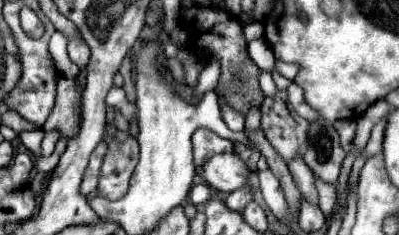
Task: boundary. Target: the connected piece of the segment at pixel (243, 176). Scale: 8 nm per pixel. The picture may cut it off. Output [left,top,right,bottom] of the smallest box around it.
[201,154,251,194]

